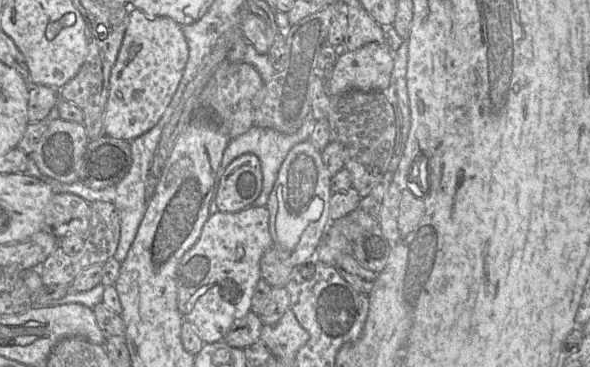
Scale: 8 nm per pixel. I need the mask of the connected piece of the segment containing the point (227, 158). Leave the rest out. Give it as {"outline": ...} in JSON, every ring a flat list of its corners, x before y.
{"outline":[[310,113,302,126,294,134,284,134,271,128,263,128,253,126,246,133,230,140,226,149,224,150,222,161,215,178,221,178,227,166,236,158,246,153,256,155,261,163,263,175,263,187,259,197,247,206,247,209,254,207,266,206,269,195,272,191,274,183,278,176,278,171,285,160,290,149,296,144,309,140,314,130,317,120,314,119,313,114]]}

